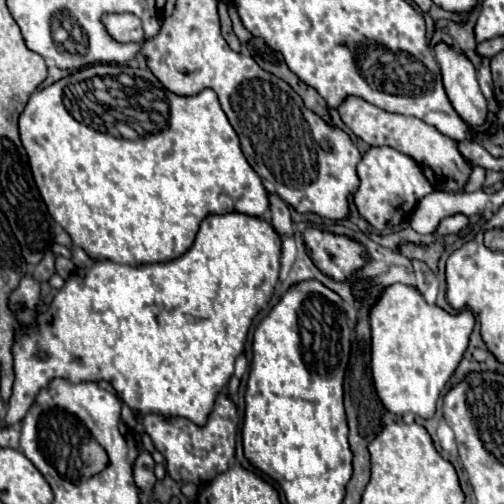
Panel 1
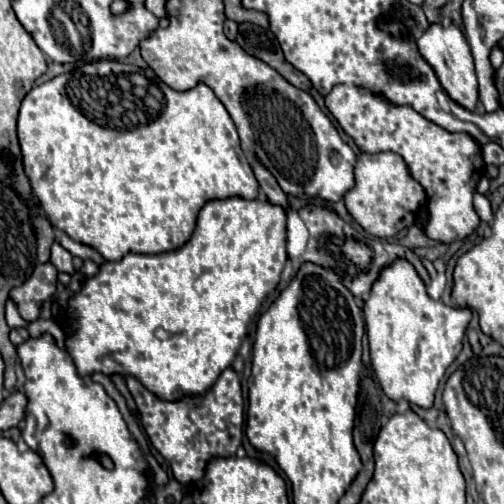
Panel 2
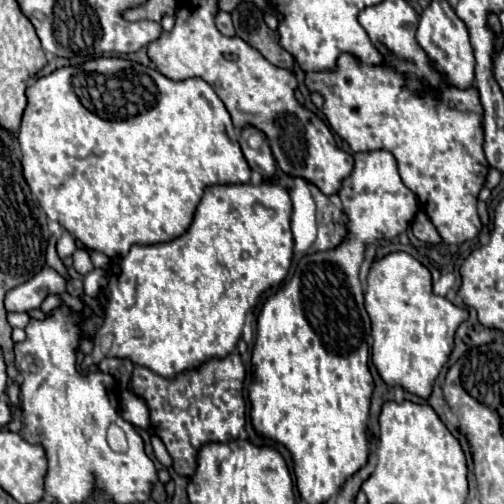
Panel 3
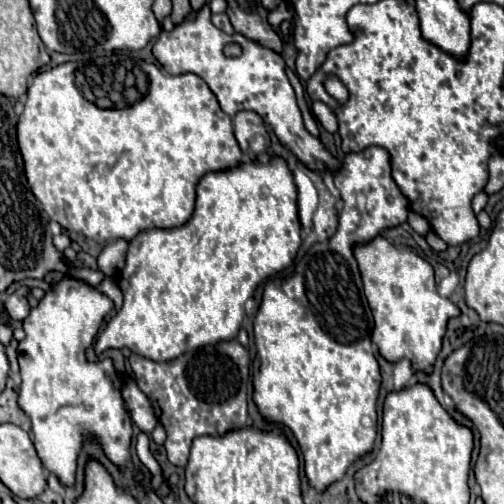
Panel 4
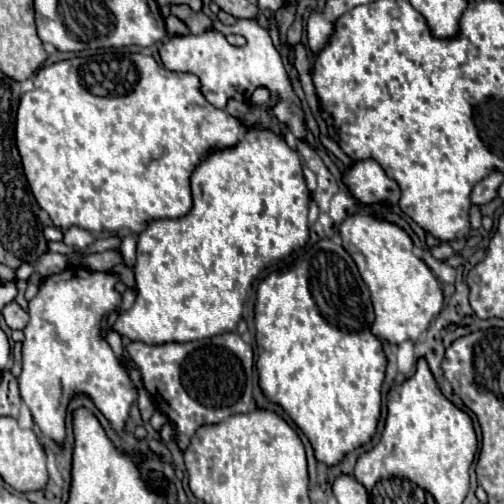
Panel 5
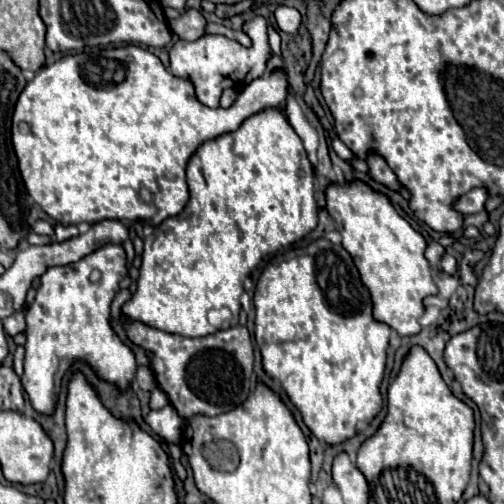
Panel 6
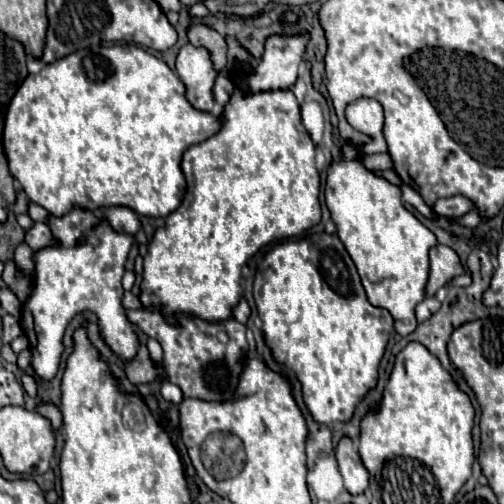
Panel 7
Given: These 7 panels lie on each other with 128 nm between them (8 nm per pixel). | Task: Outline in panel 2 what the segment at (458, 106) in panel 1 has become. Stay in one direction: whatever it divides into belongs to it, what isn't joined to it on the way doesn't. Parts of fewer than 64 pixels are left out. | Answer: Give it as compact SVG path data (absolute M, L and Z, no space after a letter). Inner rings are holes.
M432 24L418 38L418 48L420 48L420 54L426 58L426 62L436 70L438 80L440 80L442 88L448 92L448 96L462 108L466 108L470 112L476 110L478 108L478 80L476 80L476 72L474 72L472 52L470 52L470 46L468 46L462 30L454 24L450 24L448 28L444 28L440 24Z

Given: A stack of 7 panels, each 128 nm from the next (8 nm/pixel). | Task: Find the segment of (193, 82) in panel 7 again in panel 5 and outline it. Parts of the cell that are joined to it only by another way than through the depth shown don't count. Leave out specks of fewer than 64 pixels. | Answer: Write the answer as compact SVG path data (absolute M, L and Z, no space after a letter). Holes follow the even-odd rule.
M239 19L235 25L225 26L219 20L212 22L212 30L206 30L204 34L186 34L186 36L172 36L160 46L160 58L164 68L172 72L192 72L202 82L202 94L204 98L216 106L226 108L230 98L248 100L252 92L262 86L270 90L270 106L268 112L276 116L282 124L288 126L288 130L300 138L306 140L306 126L304 126L304 112L300 106L298 96L292 90L292 80L284 68L282 56L272 44L268 32L256 22L256 20ZM230 34L239 34L247 40L246 46L236 48L230 46L226 37Z

